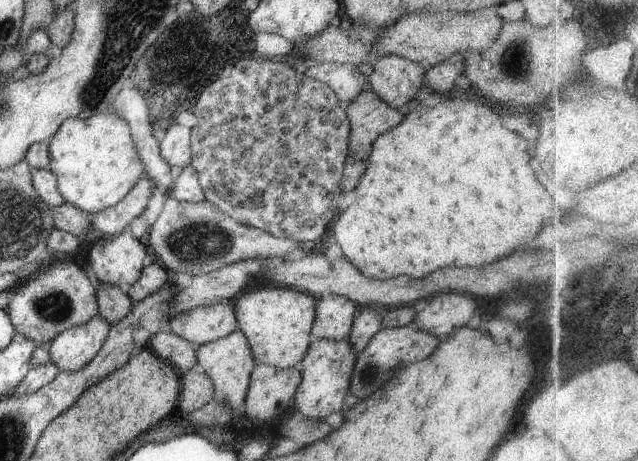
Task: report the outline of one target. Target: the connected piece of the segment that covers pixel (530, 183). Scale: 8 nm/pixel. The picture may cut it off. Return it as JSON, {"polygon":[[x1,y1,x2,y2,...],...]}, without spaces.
{"polygon":[[441,95,440,102,432,108,426,104,418,103,414,110,410,110,405,115,404,120,396,128,392,128,376,138,372,144,372,152,366,160,366,172,360,179,360,184,354,189,356,200,335,218,330,234,334,236,348,262,352,262,365,277,374,280,388,280,403,274,410,276,410,278,424,278,438,268,446,268,446,266,484,268,492,262,498,262,498,260,512,254,515,249,520,250,522,246,520,242,534,238,540,232,544,218,564,216,563,204,560,204,560,208,556,212,556,208,550,201,550,192,546,192,544,186,538,184,538,180,534,178,534,170,530,168,528,145,522,130,517,129,514,132,506,130,500,122,500,116,491,107,474,100,474,98,461,100]]}

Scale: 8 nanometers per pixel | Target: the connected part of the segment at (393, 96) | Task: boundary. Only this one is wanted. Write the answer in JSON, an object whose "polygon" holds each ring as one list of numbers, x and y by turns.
{"polygon":[[387,55,373,64,368,88,388,106,398,109,417,98,418,90,424,87,427,69,424,63]]}

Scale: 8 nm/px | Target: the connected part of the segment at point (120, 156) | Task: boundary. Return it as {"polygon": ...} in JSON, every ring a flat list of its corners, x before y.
{"polygon":[[112,110,86,120,67,118,50,138,49,150,49,170,56,174,60,194,88,214,116,206,146,172,128,123]]}

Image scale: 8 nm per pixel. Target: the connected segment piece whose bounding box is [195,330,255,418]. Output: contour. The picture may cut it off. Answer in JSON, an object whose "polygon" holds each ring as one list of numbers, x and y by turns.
{"polygon":[[236,330,228,336,200,346,195,353,198,362,197,368,206,373,213,382,214,401,228,404,232,408,232,412,236,412,236,417,239,418,245,404,245,396,254,370,255,360,244,333]]}

